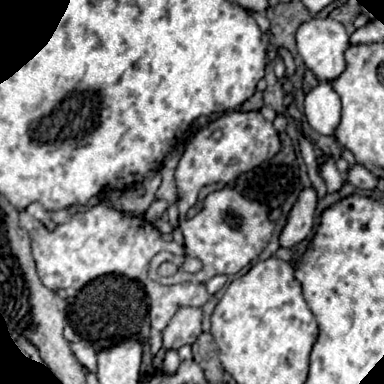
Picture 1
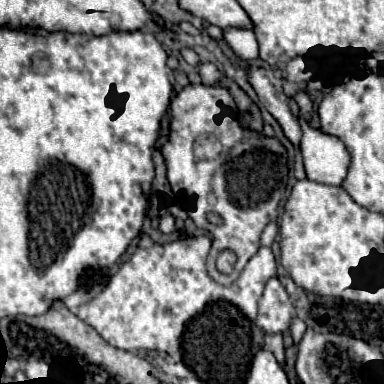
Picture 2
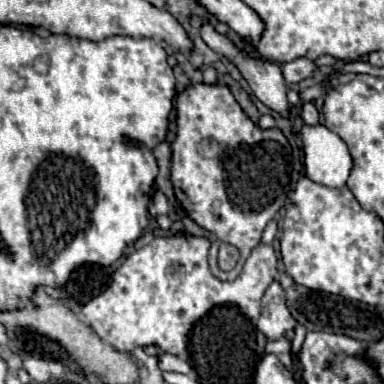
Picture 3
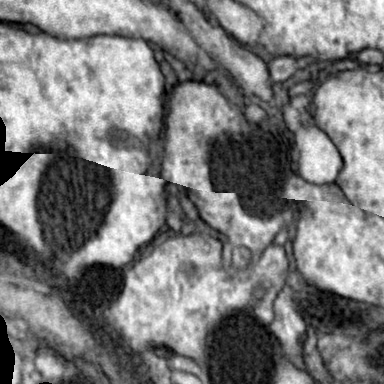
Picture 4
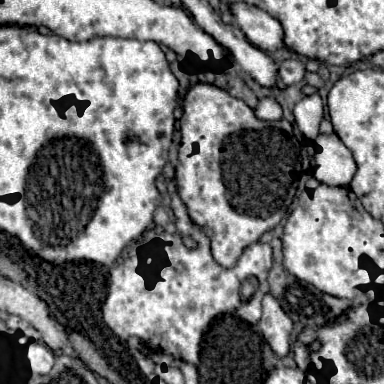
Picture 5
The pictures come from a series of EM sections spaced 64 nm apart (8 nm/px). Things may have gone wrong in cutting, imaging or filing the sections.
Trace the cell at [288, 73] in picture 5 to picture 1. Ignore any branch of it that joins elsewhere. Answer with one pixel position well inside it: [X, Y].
[358, 176]

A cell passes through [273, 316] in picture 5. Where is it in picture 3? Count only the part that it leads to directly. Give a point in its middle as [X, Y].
[274, 320]

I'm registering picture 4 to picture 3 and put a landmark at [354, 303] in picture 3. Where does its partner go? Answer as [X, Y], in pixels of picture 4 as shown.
[366, 305]

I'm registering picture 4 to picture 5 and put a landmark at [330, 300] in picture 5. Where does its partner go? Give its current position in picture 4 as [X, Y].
[342, 302]

